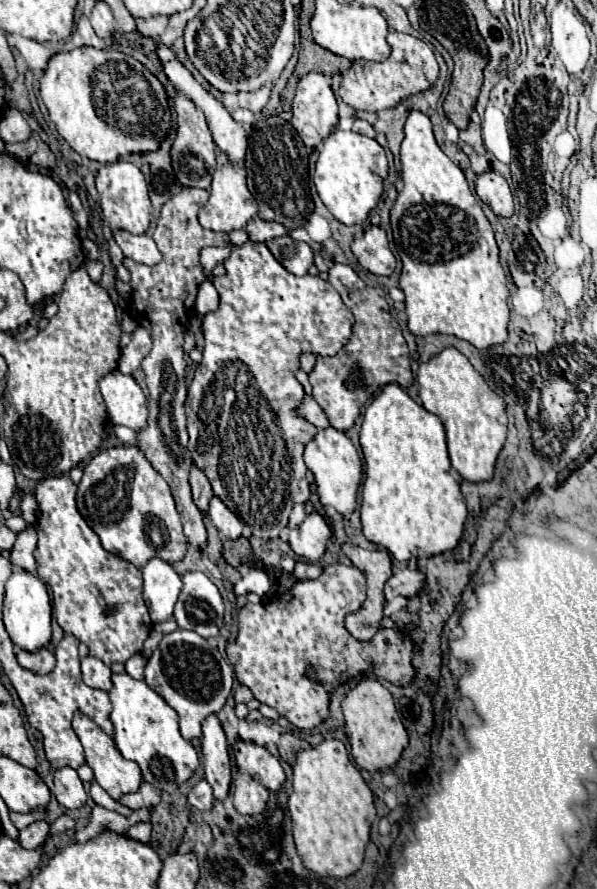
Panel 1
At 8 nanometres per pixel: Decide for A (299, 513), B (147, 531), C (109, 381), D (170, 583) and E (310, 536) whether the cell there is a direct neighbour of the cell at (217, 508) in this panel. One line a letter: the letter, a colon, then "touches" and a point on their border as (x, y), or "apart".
A: apart
B: apart
C: apart
D: apart
E: apart

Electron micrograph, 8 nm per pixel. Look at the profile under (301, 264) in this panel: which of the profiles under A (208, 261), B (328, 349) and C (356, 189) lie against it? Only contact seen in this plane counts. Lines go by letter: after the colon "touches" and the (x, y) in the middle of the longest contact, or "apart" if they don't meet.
A: apart
B: touches (282, 265)
C: apart

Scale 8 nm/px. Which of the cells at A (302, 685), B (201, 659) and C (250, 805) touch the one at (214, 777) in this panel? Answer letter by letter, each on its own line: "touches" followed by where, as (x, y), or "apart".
A: apart
B: touches (201, 724)
C: touches (231, 785)

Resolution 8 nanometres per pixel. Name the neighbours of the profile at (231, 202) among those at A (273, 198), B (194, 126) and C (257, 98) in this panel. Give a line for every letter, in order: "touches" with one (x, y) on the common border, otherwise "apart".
A: touches (249, 189)
B: touches (214, 171)
C: apart

